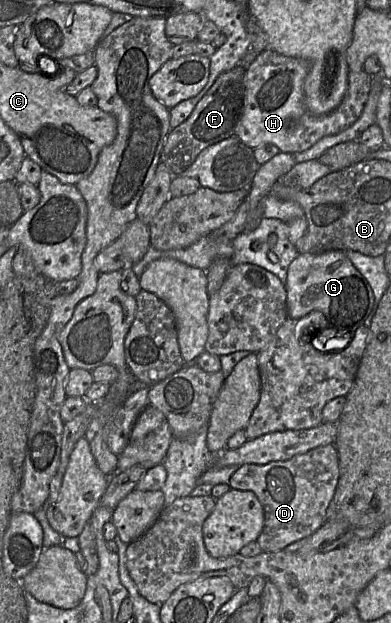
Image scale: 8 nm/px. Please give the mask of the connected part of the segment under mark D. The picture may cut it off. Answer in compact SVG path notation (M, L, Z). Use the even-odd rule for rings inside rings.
M327 444L293 456L288 460L266 464L244 464L238 466L228 485L232 489L253 492L264 510L264 527L257 543L264 552L281 551L289 544L308 538L326 521L326 511L334 496L339 479L339 458L335 444Z

